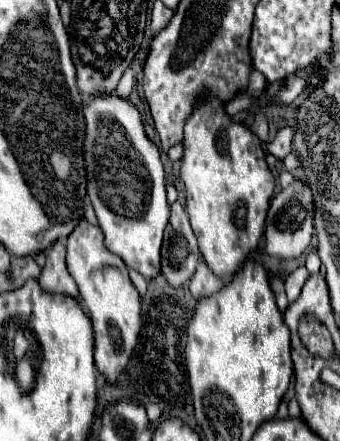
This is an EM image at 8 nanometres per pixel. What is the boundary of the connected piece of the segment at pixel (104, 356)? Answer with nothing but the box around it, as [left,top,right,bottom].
[66,219,142,385]

